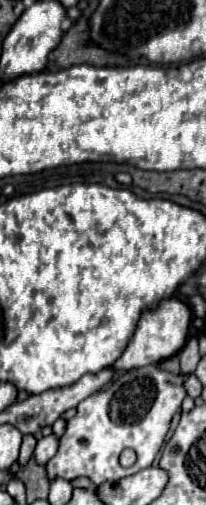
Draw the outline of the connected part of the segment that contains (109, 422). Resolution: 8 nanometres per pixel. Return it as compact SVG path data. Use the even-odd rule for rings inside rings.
M147 365L121 373L107 387L83 399L77 405L75 417L67 419L67 431L59 439L55 457L45 465L47 477L63 477L67 481L89 477L95 485L101 485L105 481L115 483L149 467L165 441L173 415L181 411L181 401L187 397L185 379L187 375L183 373L173 375L159 365ZM127 447L137 453L137 461L129 469L119 465L119 455Z

